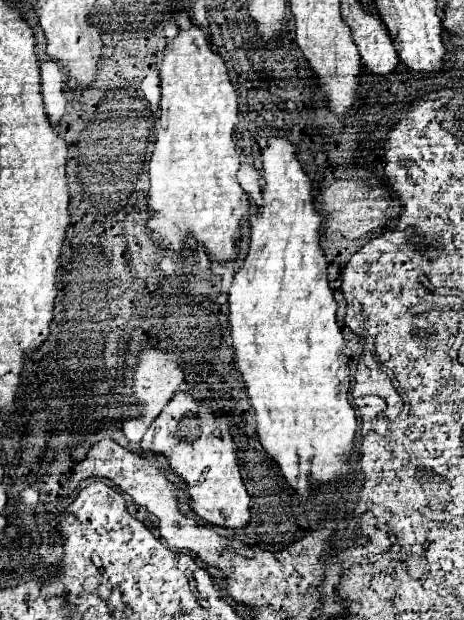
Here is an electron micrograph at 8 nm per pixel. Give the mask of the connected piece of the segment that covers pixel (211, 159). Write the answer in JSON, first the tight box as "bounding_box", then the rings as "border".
{"bounding_box":[148,22,248,260],"border":[[[192,22],[188,30],[178,30],[170,50],[164,48],[160,64],[160,132],[156,134],[156,150],[150,160],[150,192],[148,208],[154,218],[148,220],[152,238],[162,248],[178,250],[186,242],[188,232],[206,248],[214,260],[232,260],[236,254],[236,240],[244,216],[248,214],[248,202],[242,186],[236,180],[240,166],[240,148],[234,142],[238,124],[236,92],[232,88],[226,62],[222,54],[208,40],[204,30]]]}

